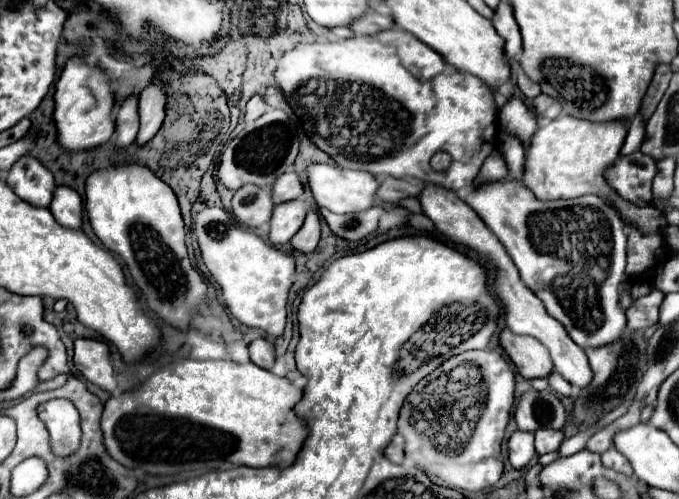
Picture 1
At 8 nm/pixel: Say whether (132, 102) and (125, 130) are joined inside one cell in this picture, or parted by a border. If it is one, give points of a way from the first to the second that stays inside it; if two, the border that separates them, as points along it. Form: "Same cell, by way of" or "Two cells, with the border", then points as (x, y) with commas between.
Same cell, by way of (131, 116)

